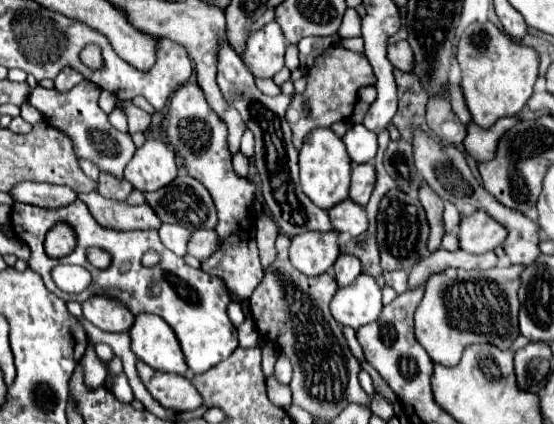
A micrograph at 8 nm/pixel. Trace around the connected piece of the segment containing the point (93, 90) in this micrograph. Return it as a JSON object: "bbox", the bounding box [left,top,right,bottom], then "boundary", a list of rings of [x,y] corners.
{"bbox":[28,81,136,179],"boundary":[[[82,81],[68,93],[60,93],[56,89],[44,89],[38,85],[32,91],[28,103],[32,103],[44,115],[48,125],[52,125],[54,129],[62,131],[64,135],[68,135],[72,139],[76,157],[88,159],[102,173],[110,173],[116,179],[122,179],[122,169],[124,169],[126,161],[132,159],[136,147],[132,143],[130,133],[120,133],[118,129],[114,129],[110,125],[108,115],[98,107],[98,95],[100,95],[100,89],[98,89],[98,85],[92,85],[92,81]]]}

